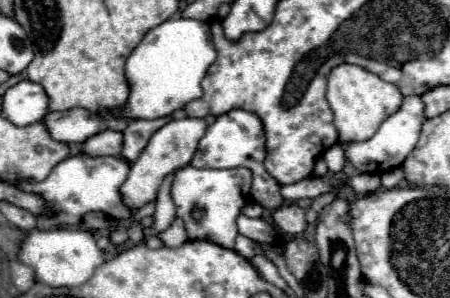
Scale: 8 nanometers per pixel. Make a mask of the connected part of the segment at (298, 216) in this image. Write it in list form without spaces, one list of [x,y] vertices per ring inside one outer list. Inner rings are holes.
[[[298,205],[278,207],[276,211],[272,211],[272,219],[276,227],[288,235],[298,235],[306,229],[306,215],[304,215],[304,209],[300,209]]]

